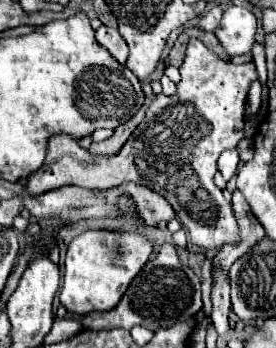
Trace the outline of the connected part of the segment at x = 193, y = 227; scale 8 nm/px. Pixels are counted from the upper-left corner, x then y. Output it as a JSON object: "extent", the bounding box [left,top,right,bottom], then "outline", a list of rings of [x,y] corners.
{"extent":[27,38,257,250],"outline":[[[191,38],[185,60],[179,68],[181,84],[175,96],[157,94],[147,106],[147,114],[139,128],[131,134],[119,156],[91,156],[71,136],[57,134],[49,140],[43,166],[27,180],[27,192],[39,196],[43,192],[75,184],[89,190],[107,190],[123,182],[143,184],[169,200],[177,212],[177,220],[189,232],[193,244],[205,250],[235,244],[239,226],[231,204],[213,184],[217,158],[223,150],[235,148],[243,138],[243,114],[249,84],[257,80],[255,64],[231,64],[215,56],[203,42]]]}

